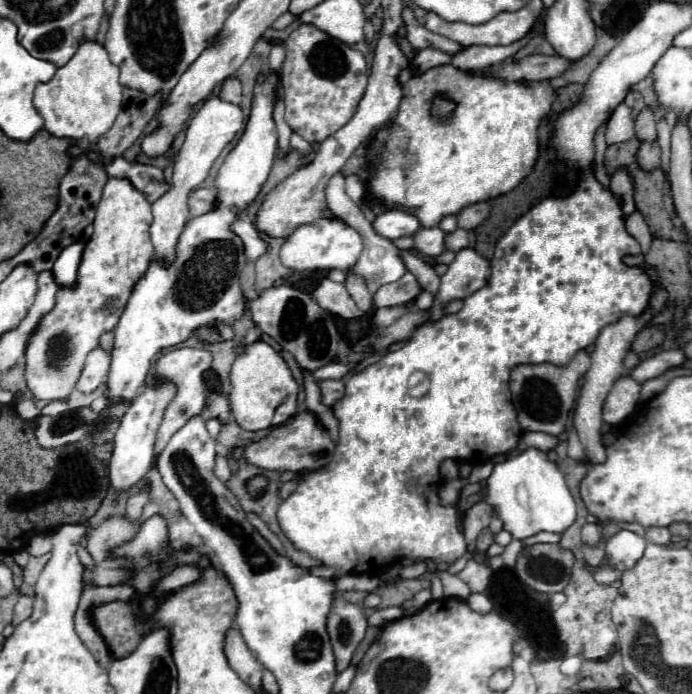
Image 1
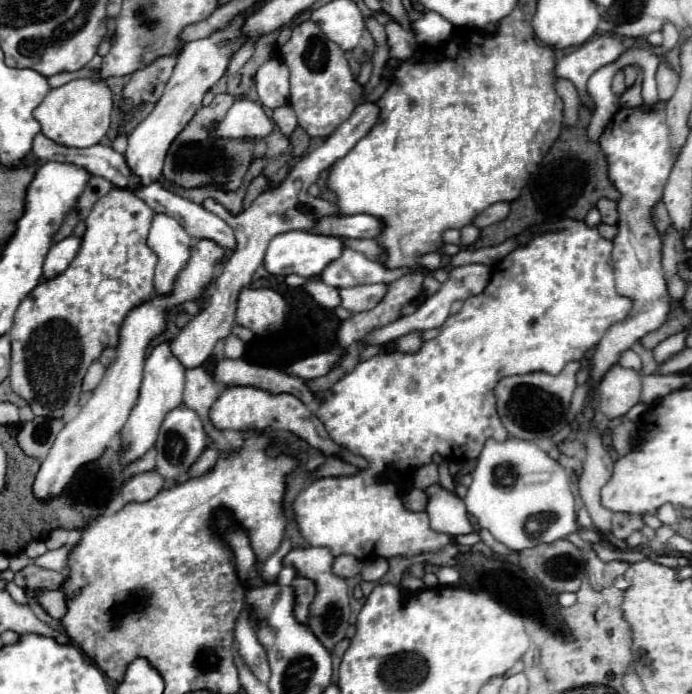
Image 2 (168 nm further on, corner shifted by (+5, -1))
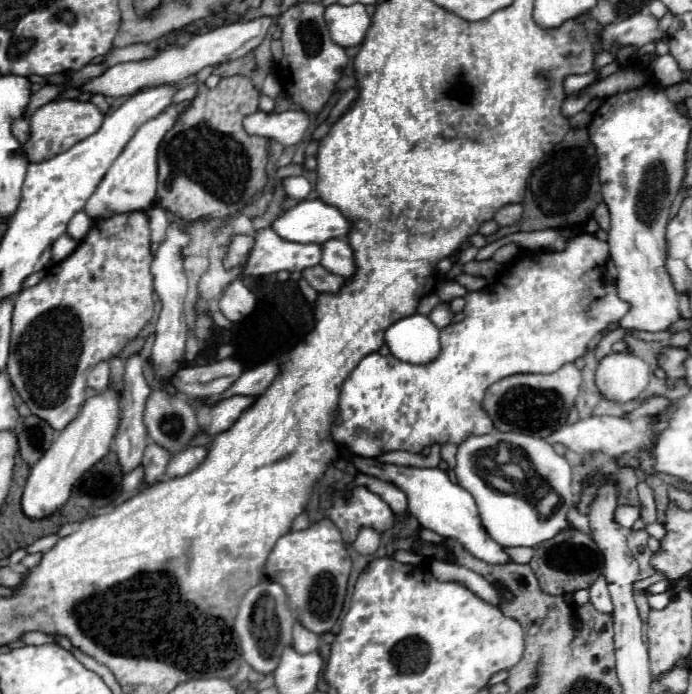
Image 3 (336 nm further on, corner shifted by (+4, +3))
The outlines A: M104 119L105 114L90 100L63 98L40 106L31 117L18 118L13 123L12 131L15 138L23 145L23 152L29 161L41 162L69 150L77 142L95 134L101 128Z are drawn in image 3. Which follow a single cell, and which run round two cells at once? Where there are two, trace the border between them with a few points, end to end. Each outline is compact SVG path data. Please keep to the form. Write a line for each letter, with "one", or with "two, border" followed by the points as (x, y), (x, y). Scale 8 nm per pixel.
A: two, border (27, 118), (30, 133), (28, 140), (22, 144)

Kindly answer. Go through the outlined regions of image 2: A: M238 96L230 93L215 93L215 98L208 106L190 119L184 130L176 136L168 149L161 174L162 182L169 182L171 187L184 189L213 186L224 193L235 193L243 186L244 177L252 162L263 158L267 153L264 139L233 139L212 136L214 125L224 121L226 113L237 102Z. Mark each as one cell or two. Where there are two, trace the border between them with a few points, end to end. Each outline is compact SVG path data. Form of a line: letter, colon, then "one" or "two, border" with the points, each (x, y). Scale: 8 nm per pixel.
A: one

